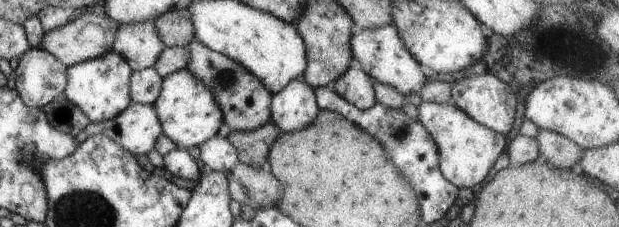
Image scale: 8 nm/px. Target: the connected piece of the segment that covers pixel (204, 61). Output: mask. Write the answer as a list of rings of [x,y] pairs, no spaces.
[[[197,39],[185,47],[188,51],[186,68],[211,90],[224,113],[225,123],[233,132],[250,132],[271,121],[272,93],[253,74],[231,58],[206,48]]]

